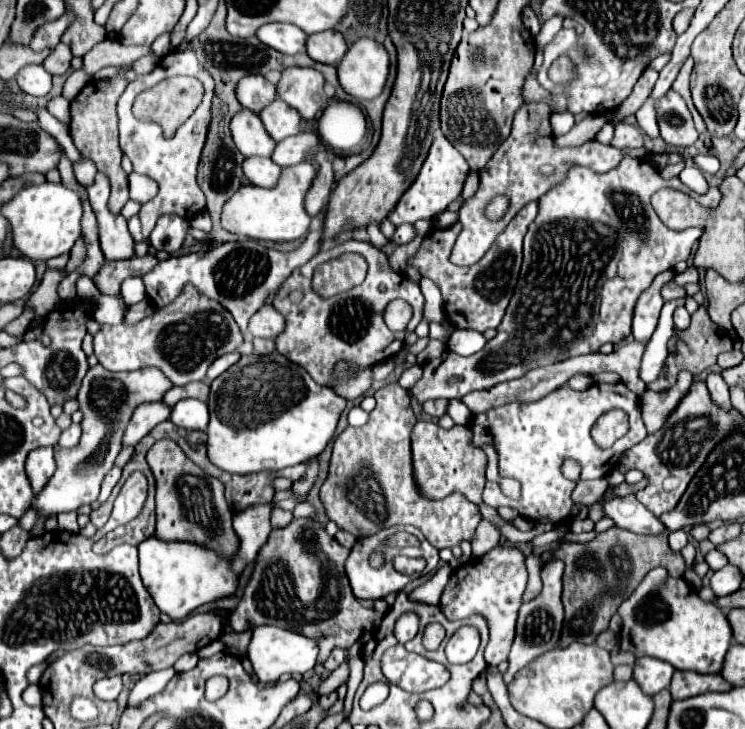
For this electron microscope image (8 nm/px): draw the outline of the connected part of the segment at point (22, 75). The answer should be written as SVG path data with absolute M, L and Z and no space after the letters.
M28 65L16 75L18 85L32 97L44 97L52 89L52 75L42 65Z

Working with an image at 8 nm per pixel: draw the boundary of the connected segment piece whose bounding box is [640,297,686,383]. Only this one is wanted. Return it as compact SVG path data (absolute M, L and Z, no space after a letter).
M686 297L682 299L672 299L672 301L666 301L664 307L662 307L662 313L660 313L660 323L648 343L648 349L646 349L646 355L642 357L642 365L640 365L640 379L644 383L652 383L658 379L658 375L662 373L664 369L664 363L666 363L666 357L668 357L668 349L666 349L666 343L672 335L672 313L676 307L680 305L686 305Z

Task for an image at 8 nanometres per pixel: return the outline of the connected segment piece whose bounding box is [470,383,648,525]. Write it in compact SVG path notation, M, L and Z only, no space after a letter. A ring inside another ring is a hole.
M594 383L586 391L574 391L570 387L560 387L554 393L546 395L540 401L534 403L508 403L502 407L496 407L484 415L476 415L470 423L474 425L486 425L492 435L492 445L498 451L500 457L500 477L512 477L520 481L522 495L520 499L512 499L502 493L500 483L486 481L482 499L496 507L514 507L522 517L530 521L550 519L554 525L566 523L572 517L572 491L576 487L576 481L568 481L562 475L562 463L566 459L574 459L582 467L580 479L598 479L606 477L614 467L620 455L630 449L632 445L640 443L648 433L644 427L644 421L640 417L640 399L636 393L632 393L624 383L616 385L598 385ZM610 409L622 409L630 415L630 431L616 441L610 449L600 449L594 439L590 437L592 423Z

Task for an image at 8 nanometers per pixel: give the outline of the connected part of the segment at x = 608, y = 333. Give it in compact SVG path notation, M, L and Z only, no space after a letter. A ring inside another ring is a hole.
M624 157L618 169L610 173L594 173L586 167L570 169L564 183L550 189L540 201L540 213L530 225L524 237L524 263L520 271L518 285L506 309L502 329L494 339L486 343L482 351L470 357L462 357L454 351L444 351L442 357L424 363L424 375L410 389L412 397L420 405L430 399L462 399L472 391L490 389L502 381L522 377L530 365L550 365L564 361L568 357L586 355L598 351L604 343L620 343L630 335L630 323L634 307L644 289L650 287L654 277L662 271L674 269L676 263L688 261L694 243L700 239L702 229L690 227L684 231L668 229L650 205L650 197L662 189L672 187L688 193L704 207L716 207L722 199L718 187L710 187L708 193L698 195L688 189L680 179L662 179L660 171L644 159ZM452 375L464 377L462 383L448 385L446 379Z

